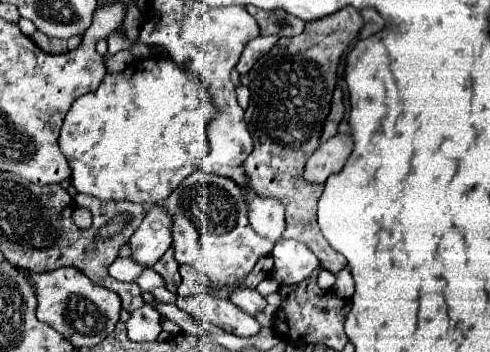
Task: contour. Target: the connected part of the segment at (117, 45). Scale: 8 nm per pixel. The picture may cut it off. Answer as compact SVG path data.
M111 33L109 37L107 38L108 42L108 50L106 55L104 55L104 60L106 59L107 55L114 55L117 52L129 49L132 46L132 43L123 35L119 35L118 33Z

